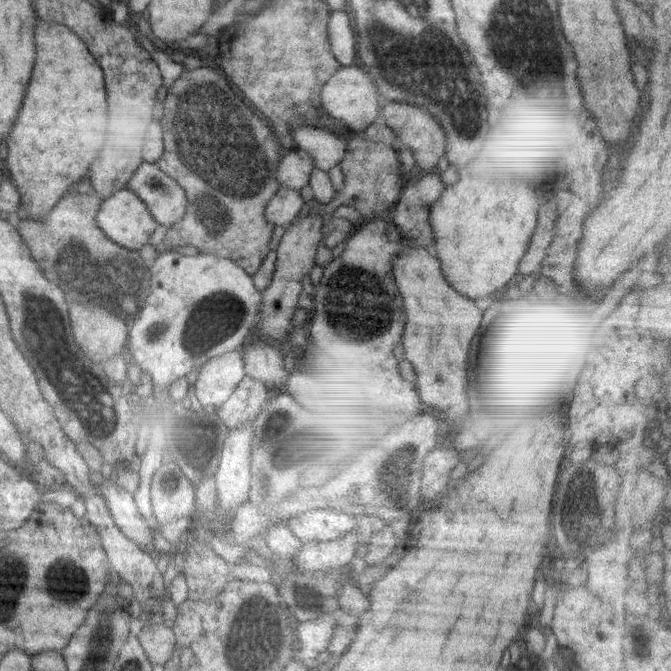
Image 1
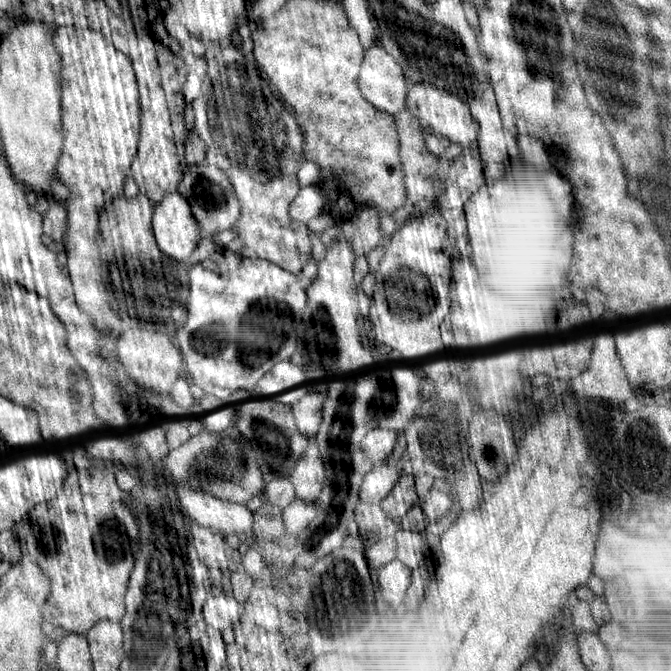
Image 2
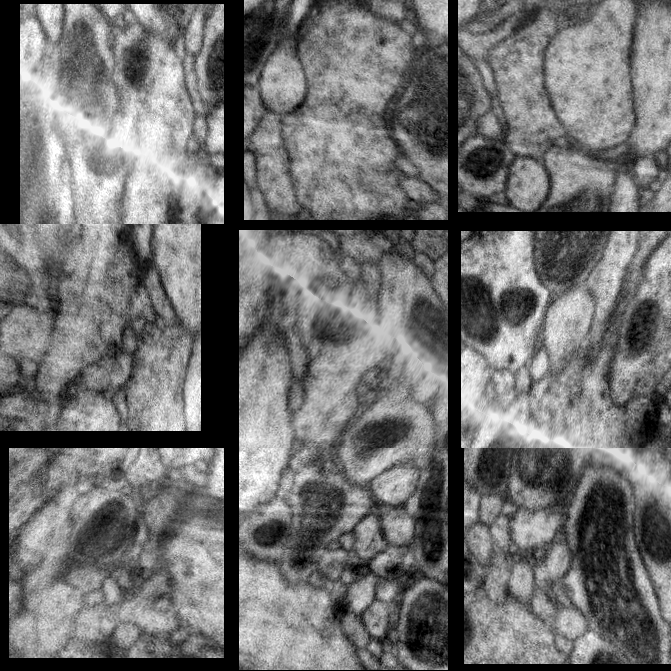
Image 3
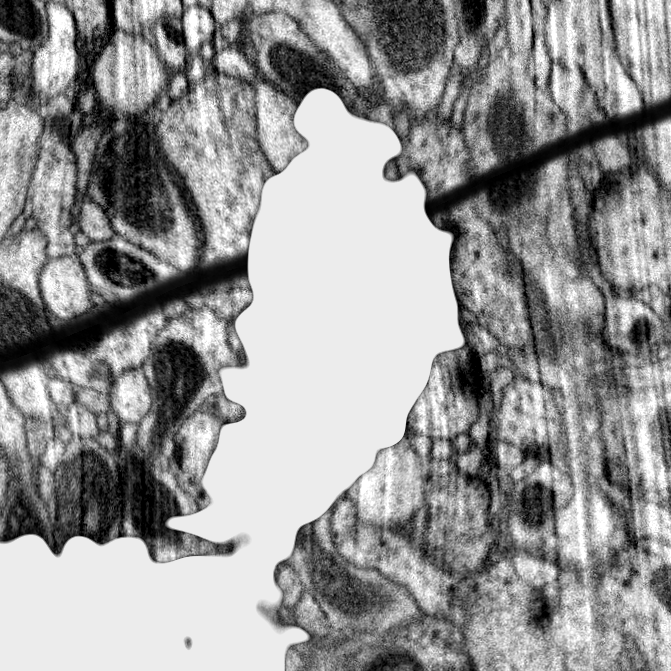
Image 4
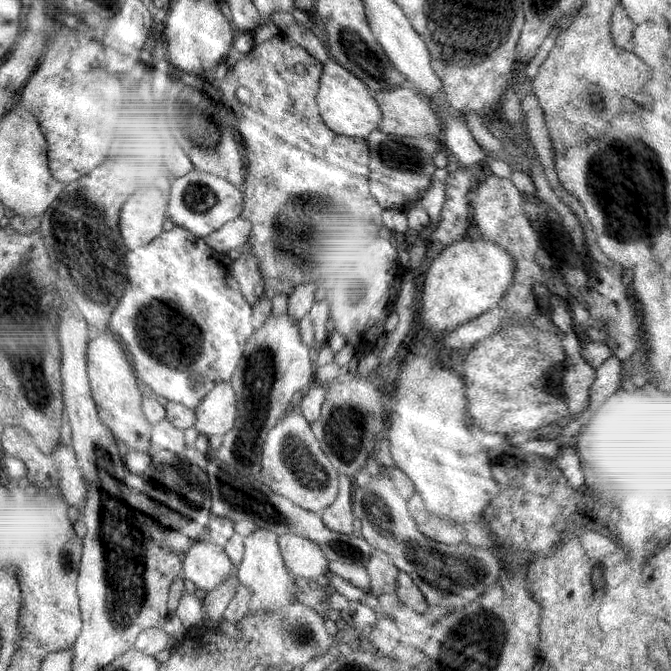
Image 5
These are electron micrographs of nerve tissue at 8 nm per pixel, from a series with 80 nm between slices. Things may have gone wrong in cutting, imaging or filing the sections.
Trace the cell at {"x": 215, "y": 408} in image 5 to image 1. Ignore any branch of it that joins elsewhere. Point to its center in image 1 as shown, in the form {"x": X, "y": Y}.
{"x": 217, "y": 380}

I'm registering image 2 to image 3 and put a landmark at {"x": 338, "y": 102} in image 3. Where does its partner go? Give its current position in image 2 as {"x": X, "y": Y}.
{"x": 335, "y": 105}

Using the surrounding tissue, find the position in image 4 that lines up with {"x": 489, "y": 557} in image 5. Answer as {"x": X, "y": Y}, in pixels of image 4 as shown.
{"x": 405, "y": 583}

